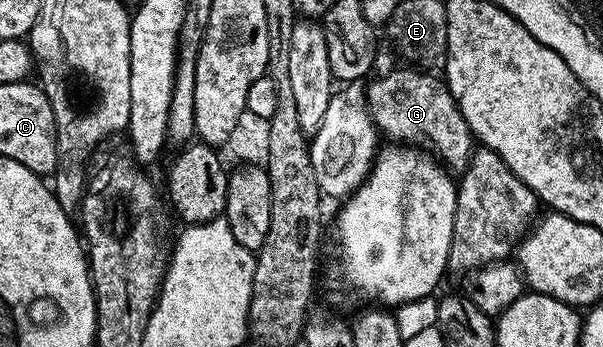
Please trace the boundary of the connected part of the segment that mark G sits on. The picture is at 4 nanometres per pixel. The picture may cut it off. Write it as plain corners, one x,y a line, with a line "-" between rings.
418,69
403,70
407,71
391,71
384,79
372,78
366,84
371,121
384,136
387,134
391,138
388,140
426,149
438,156
452,172
461,173
471,160
473,136
457,101
438,74

